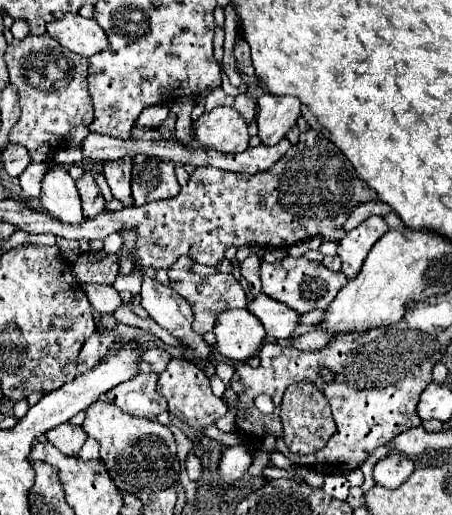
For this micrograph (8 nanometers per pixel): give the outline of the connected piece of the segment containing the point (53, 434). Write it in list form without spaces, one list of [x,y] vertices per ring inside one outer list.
[[[62,423],[60,427],[54,427],[46,433],[46,439],[64,455],[74,457],[80,453],[82,445],[86,443],[88,435],[84,433],[84,429],[80,425],[72,425],[72,423]]]

